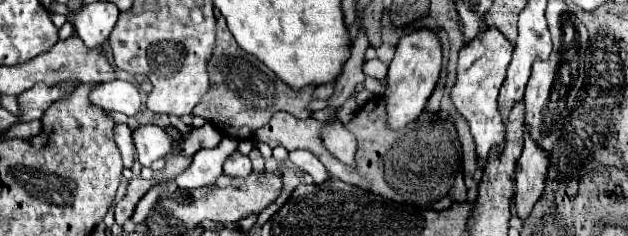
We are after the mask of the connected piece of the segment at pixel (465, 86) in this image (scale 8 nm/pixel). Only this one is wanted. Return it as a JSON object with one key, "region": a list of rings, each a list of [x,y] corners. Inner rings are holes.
{"region":[[[485,30],[481,36],[471,40],[467,46],[459,50],[459,62],[457,62],[457,80],[451,88],[451,102],[457,108],[459,114],[467,120],[471,134],[477,144],[477,158],[489,158],[493,146],[495,154],[501,152],[501,144],[505,142],[505,128],[501,122],[501,114],[497,110],[497,96],[507,72],[507,66],[511,62],[513,44],[503,38],[499,30]]]}

